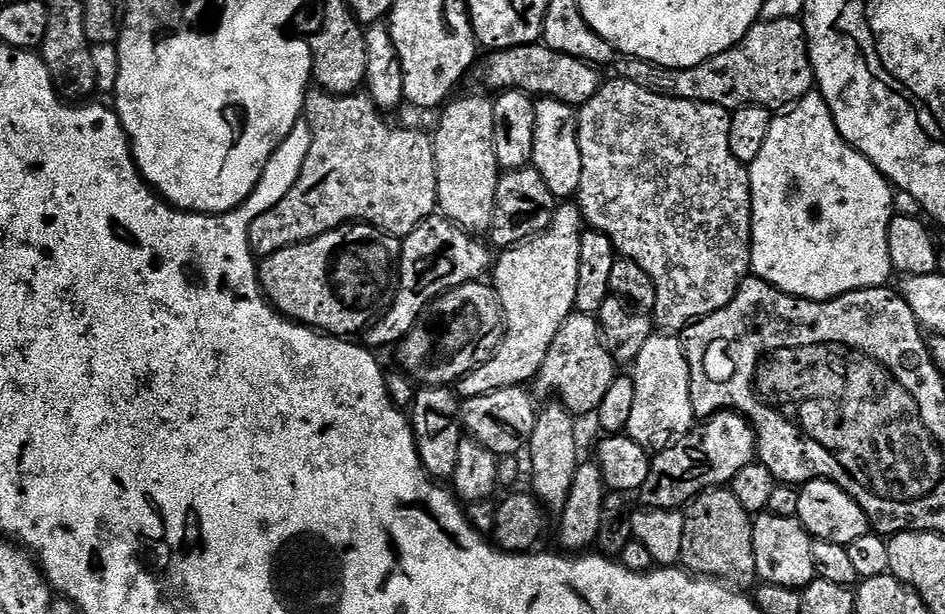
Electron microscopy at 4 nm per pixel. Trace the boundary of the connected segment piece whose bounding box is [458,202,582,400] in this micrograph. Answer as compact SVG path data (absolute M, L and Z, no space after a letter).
M564 202L557 207L551 226L542 234L499 253L490 277L496 297L504 307L504 339L489 360L467 372L458 382L458 392L464 400L535 381L562 322L566 322L576 307L581 231L579 203Z

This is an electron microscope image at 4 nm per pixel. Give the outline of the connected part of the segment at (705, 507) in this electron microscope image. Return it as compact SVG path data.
M731 487L709 488L687 505L680 564L697 578L719 580L740 590L751 589L758 580L754 566L752 522L753 517L742 510L742 502L734 498Z

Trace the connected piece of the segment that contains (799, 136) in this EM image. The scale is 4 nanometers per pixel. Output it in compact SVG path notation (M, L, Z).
M809 94L801 98L797 104L791 105L790 110L772 117L770 134L766 134L766 143L762 145L758 158L747 165L752 191L752 266L751 275L765 280L791 296L803 300L833 300L842 294L857 292L863 288L882 288L894 276L894 269L890 262L890 246L888 245L888 227L894 215L892 209L892 195L894 189L888 179L861 154L857 148L852 148L842 138L834 118L830 114L830 106L818 94Z

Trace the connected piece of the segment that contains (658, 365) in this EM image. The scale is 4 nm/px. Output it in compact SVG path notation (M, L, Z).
M654 334L646 346L642 346L642 354L638 354L635 364L631 365L630 375L634 382L636 412L630 414L626 435L634 438L638 446L655 454L677 444L692 431L694 417L690 406L690 366L679 335Z

